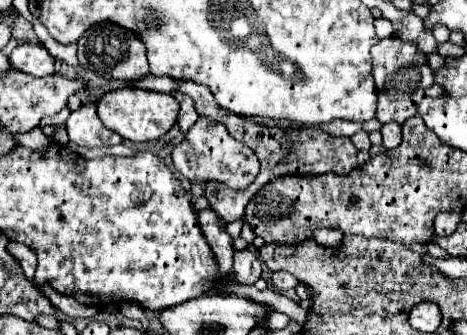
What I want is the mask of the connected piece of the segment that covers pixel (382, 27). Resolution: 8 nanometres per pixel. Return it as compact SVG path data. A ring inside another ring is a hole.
M385 17L375 19L374 25L379 39L387 38L389 35L393 35L393 26Z

